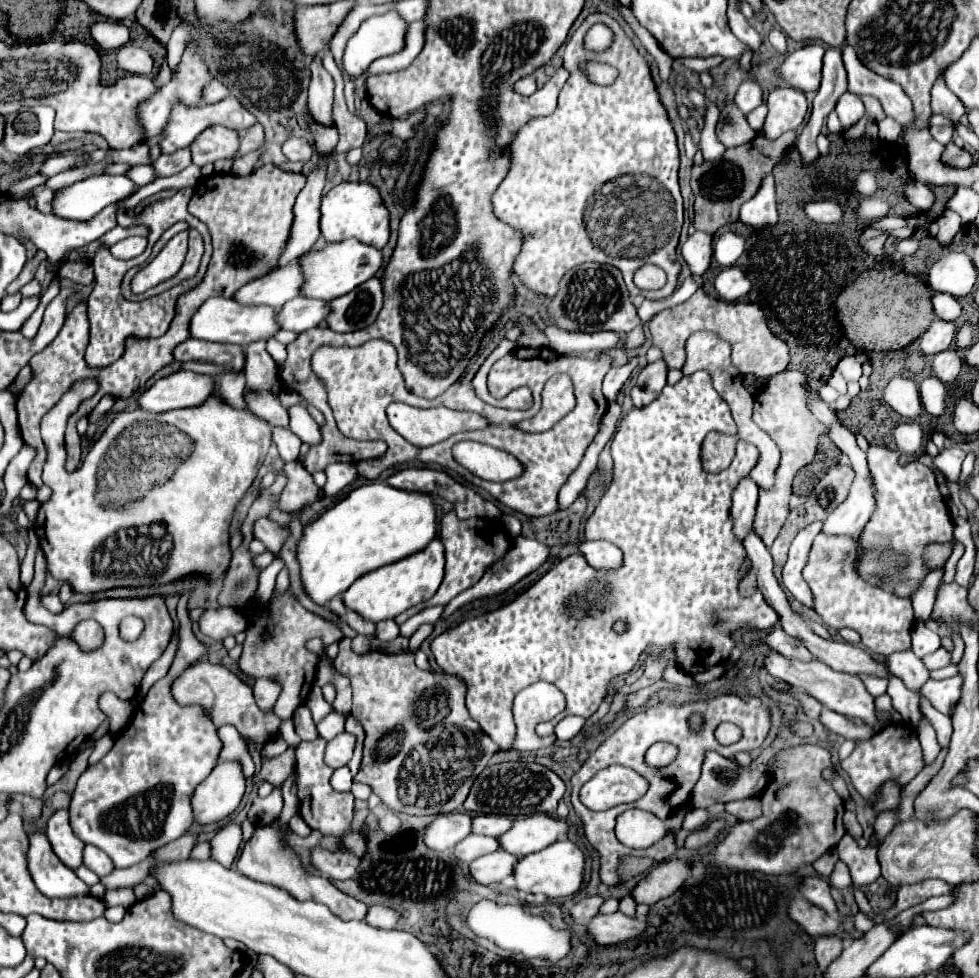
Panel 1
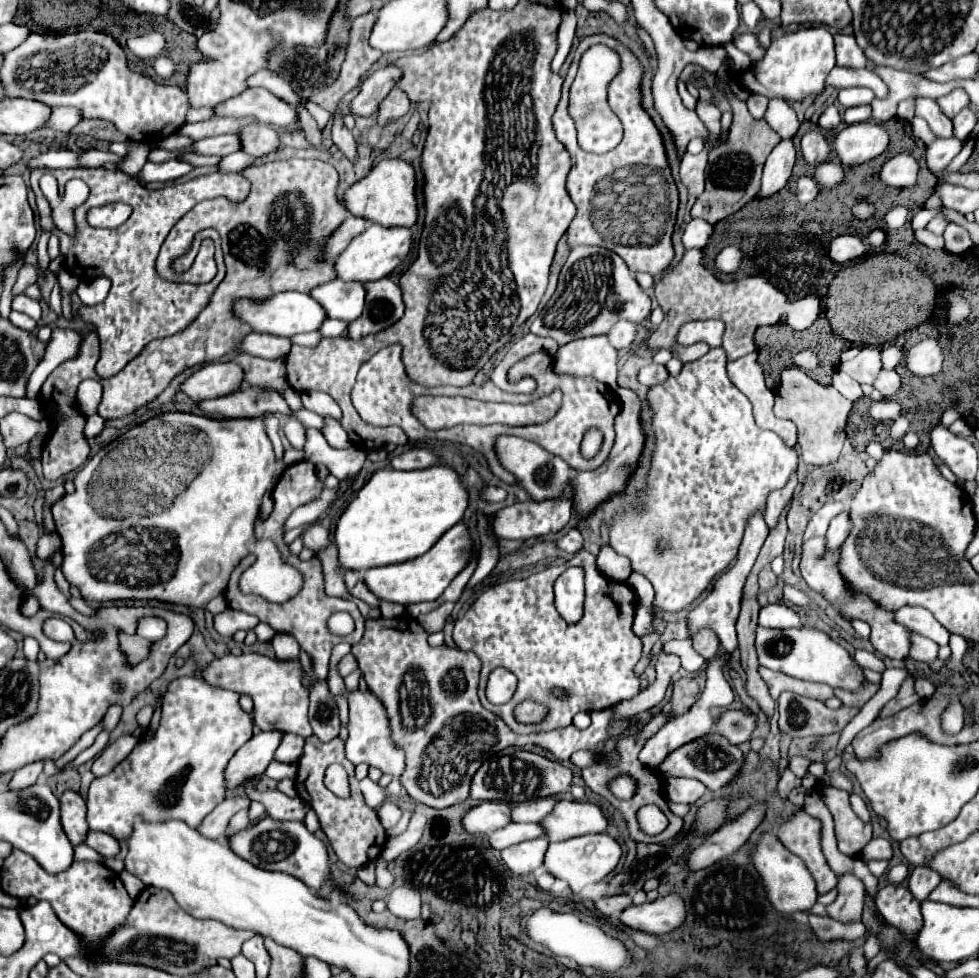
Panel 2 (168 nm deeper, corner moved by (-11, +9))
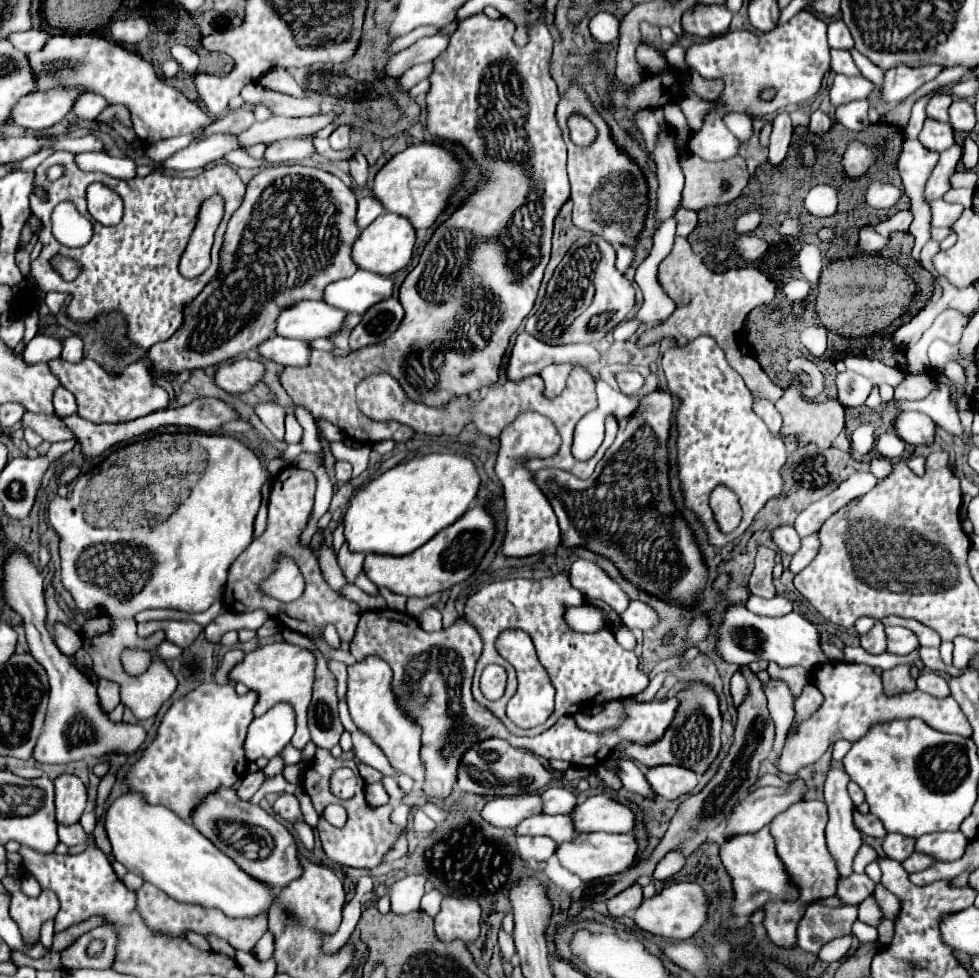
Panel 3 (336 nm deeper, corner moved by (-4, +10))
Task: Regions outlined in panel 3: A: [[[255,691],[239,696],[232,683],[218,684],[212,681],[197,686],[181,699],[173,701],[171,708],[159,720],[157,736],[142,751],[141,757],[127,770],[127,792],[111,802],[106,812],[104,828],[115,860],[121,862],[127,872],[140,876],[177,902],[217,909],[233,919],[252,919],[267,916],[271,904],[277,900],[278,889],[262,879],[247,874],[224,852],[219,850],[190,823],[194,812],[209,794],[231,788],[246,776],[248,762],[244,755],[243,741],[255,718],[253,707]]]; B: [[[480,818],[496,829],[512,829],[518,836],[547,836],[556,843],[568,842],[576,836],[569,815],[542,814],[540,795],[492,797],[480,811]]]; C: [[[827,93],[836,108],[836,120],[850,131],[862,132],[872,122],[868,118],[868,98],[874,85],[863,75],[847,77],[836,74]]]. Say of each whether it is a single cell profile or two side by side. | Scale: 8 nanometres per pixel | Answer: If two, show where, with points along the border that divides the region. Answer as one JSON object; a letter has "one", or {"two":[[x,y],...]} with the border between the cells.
{"A":{"two":[[127,791],[139,793],[148,803],[164,805],[184,820],[189,821]]},"B":{"two":[[541,813],[523,818],[513,829]]},"C":{"two":[[866,99],[854,99],[837,107]]}}

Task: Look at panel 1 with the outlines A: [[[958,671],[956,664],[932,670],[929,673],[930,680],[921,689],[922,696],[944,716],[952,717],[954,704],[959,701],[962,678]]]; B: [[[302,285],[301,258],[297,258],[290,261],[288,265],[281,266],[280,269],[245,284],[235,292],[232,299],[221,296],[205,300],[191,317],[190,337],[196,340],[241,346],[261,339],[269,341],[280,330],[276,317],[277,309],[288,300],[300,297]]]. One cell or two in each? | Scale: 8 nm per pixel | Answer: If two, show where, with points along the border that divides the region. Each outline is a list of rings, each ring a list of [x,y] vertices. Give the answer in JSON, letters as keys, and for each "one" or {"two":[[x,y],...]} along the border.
{"A":{"two":[[957,675],[943,679],[930,679]]},"B":{"two":[[231,299],[235,299],[242,304],[266,304],[276,309]]}}

